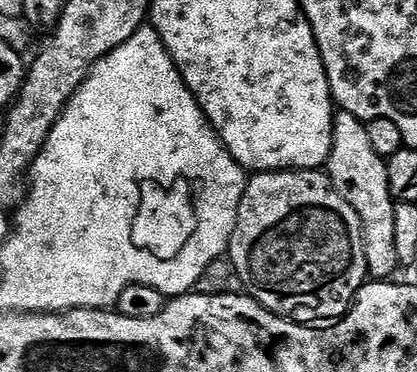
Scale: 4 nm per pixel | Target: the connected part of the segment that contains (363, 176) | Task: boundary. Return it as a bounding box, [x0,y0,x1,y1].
[326,110,401,281]

